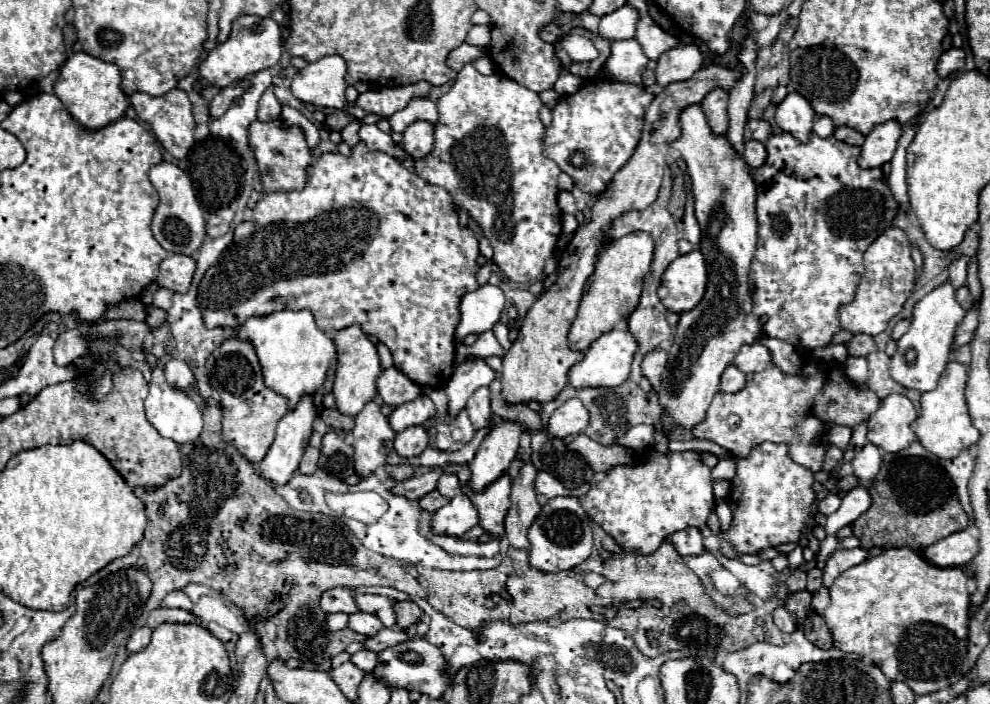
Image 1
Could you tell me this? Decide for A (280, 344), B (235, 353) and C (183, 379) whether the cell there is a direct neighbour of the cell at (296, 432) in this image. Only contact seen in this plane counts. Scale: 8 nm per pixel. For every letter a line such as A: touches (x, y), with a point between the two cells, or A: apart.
A: touches (300, 398)
B: touches (274, 437)
C: apart

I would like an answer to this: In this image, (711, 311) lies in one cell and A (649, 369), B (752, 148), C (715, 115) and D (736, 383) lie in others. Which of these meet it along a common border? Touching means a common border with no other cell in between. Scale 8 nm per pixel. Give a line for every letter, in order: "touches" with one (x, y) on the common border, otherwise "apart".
A: touches (662, 374)
B: touches (745, 162)
C: touches (708, 123)
D: touches (720, 376)

